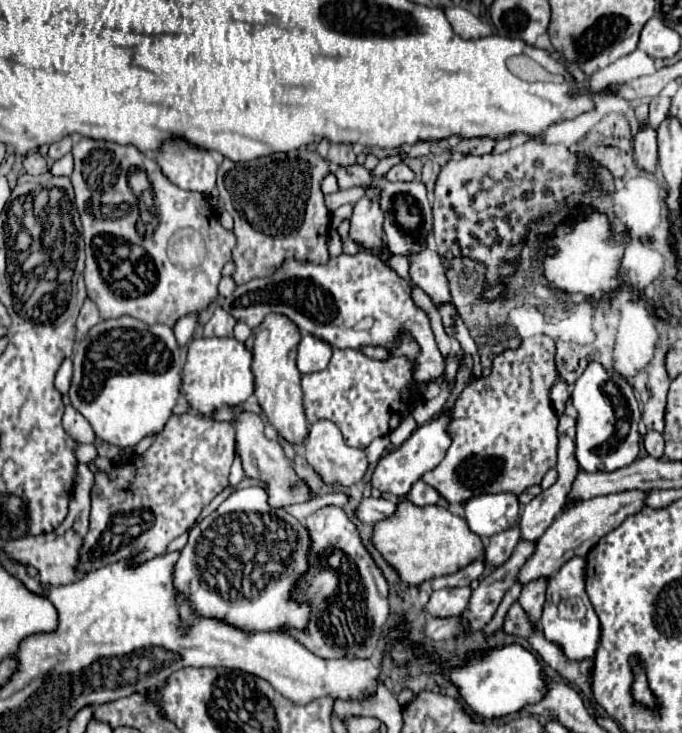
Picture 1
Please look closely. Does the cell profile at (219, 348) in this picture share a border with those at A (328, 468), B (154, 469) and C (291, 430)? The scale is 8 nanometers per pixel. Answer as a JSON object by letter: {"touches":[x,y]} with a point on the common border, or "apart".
{"A":"apart","B":{"touches":[200,414]},"C":{"touches":[251,371]}}

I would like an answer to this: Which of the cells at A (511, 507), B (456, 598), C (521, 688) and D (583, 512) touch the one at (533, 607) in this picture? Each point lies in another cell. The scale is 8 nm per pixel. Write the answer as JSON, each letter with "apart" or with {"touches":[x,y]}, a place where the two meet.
{"A":"apart","B":"apart","C":"apart","D":{"touches":[535,580]}}

